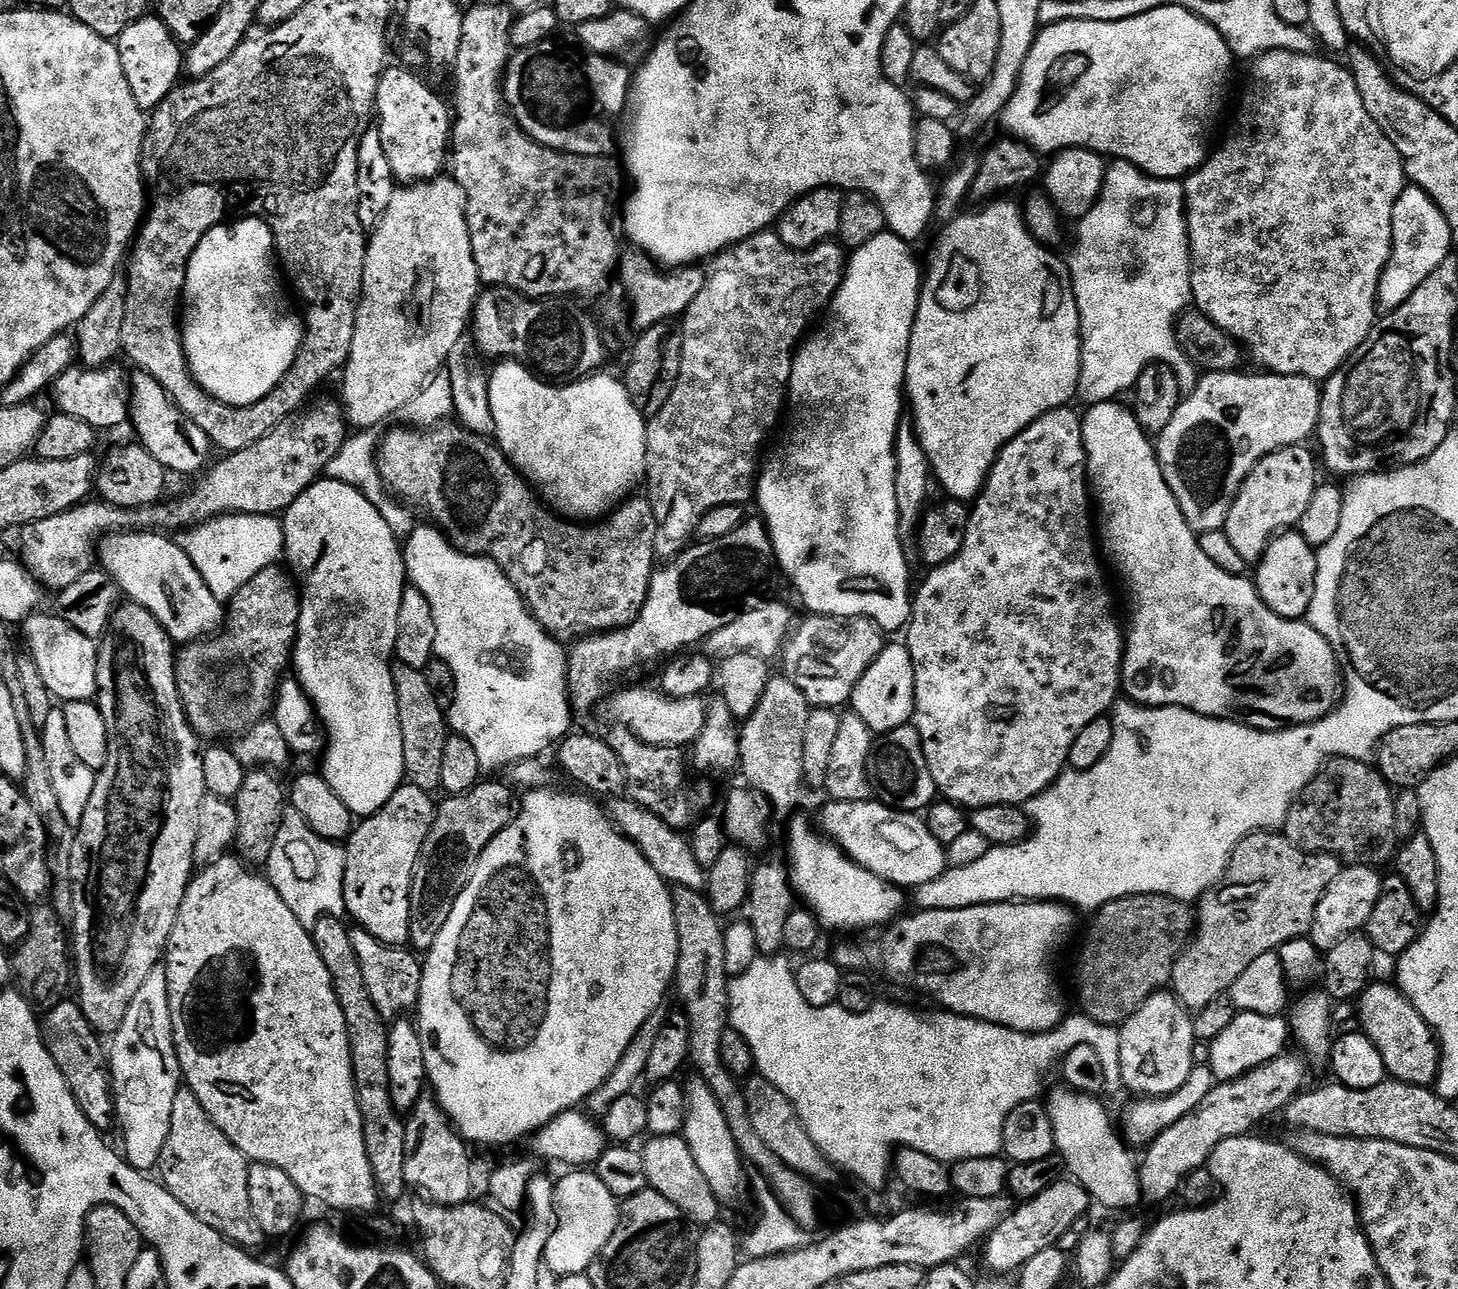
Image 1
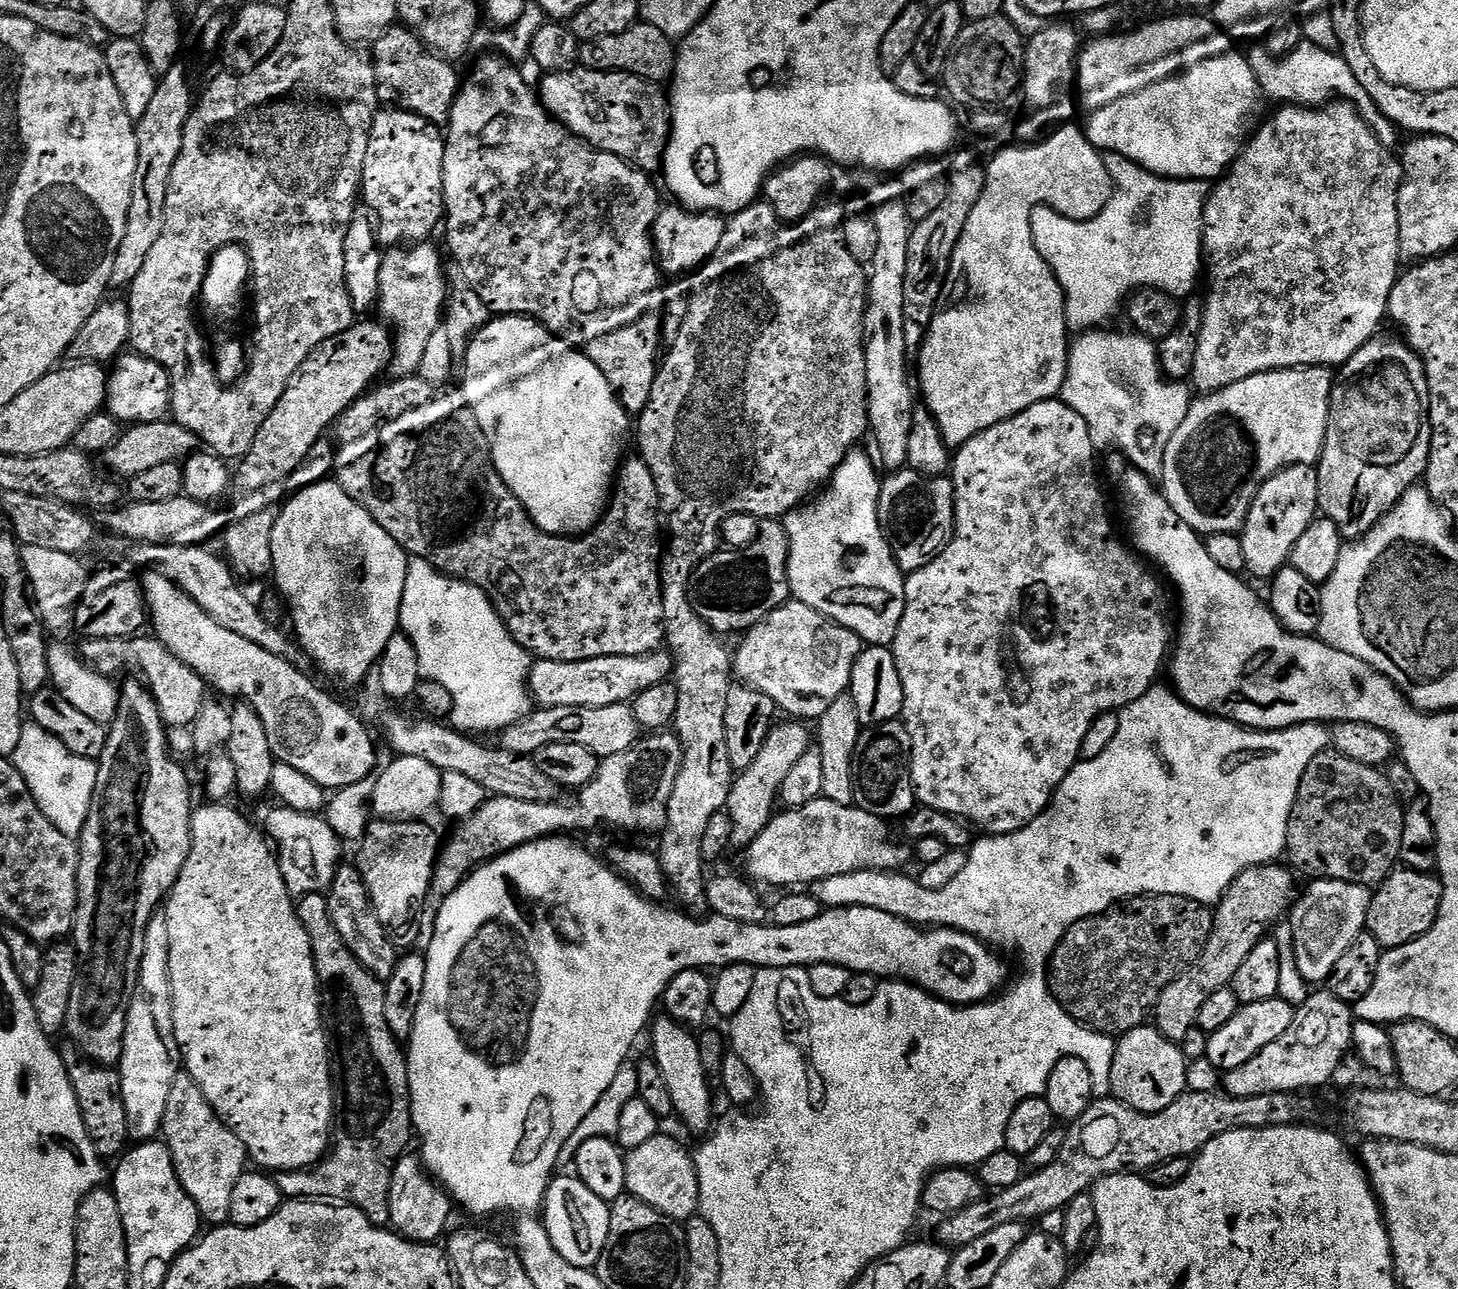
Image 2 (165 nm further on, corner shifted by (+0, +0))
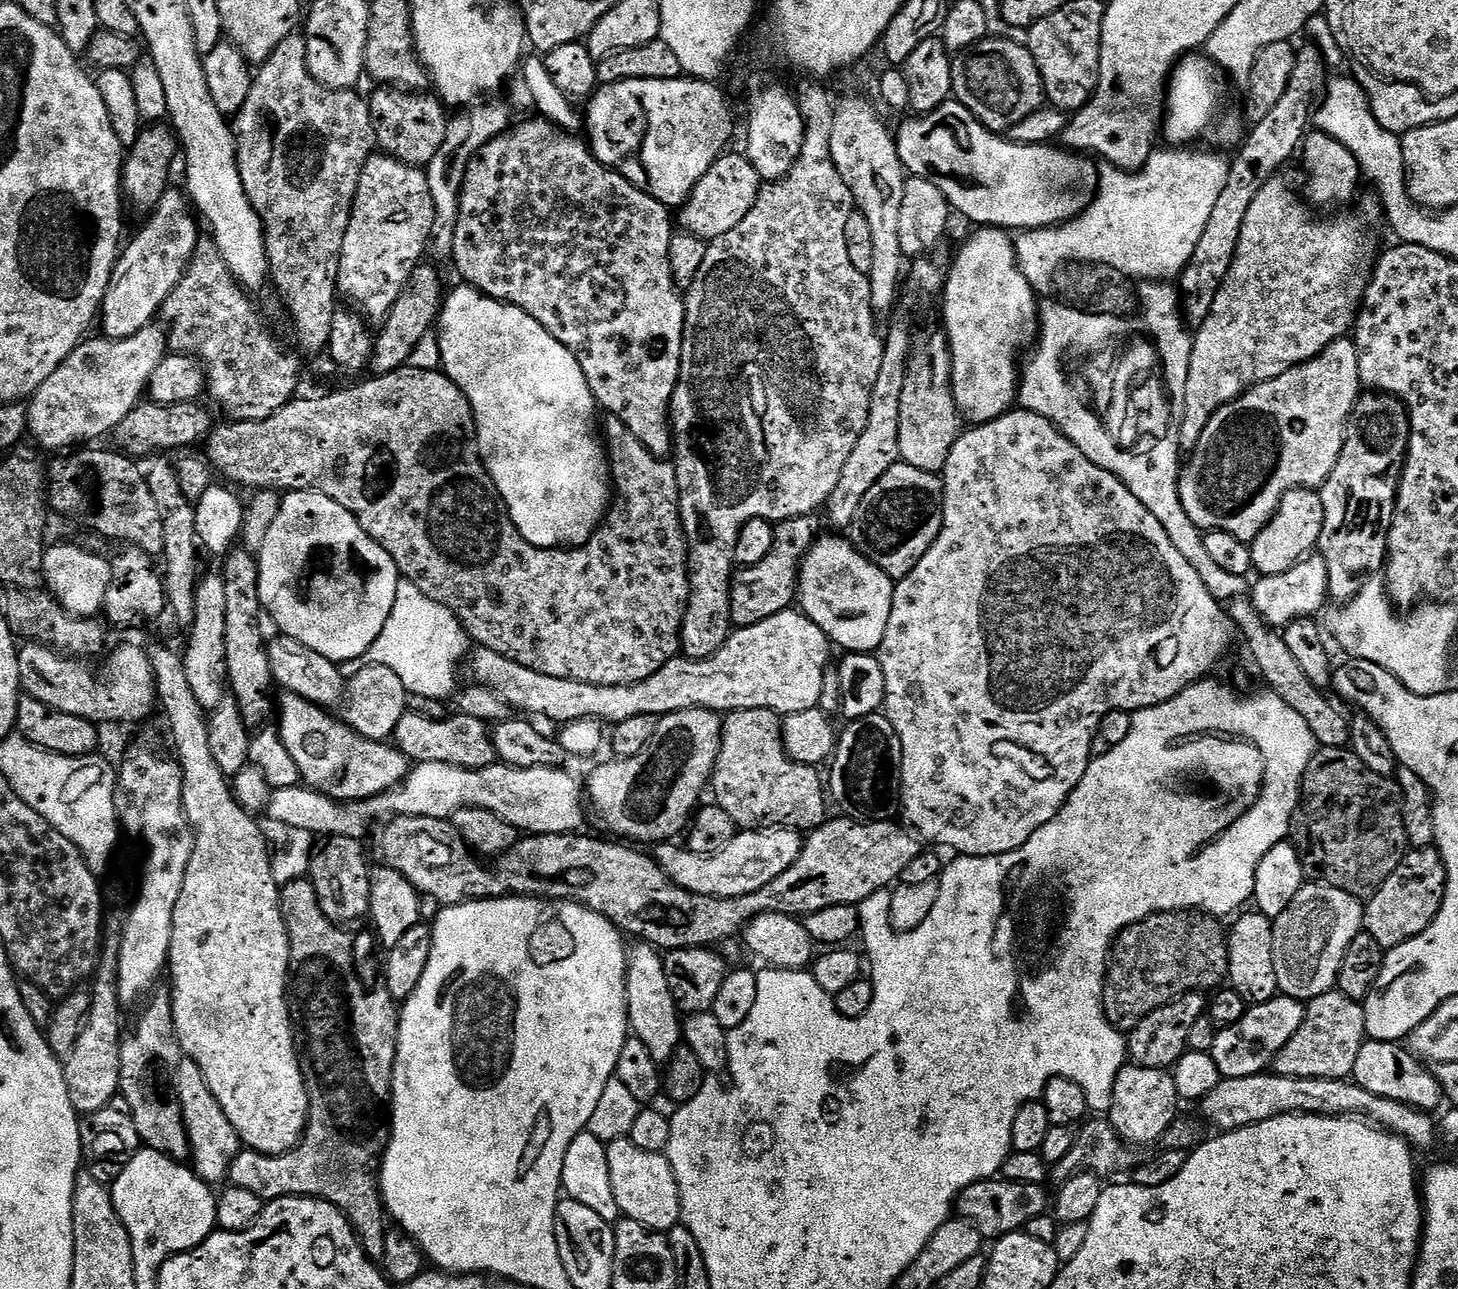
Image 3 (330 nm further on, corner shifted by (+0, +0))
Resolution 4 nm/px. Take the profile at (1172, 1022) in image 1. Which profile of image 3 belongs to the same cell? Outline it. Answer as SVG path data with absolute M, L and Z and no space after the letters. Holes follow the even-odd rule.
M1125 1063L1112 1091L1112 1105L1106 1114L1117 1134L1133 1146L1163 1141L1166 1130L1176 1119L1176 1104L1180 1100L1171 1071Z

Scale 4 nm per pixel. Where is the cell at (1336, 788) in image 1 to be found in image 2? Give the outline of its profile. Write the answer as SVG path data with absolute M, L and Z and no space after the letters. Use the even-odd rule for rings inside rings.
M1335 750L1319 752L1314 762L1306 766L1306 774L1288 819L1287 859L1292 859L1291 863L1297 869L1300 867L1308 878L1379 886L1397 867L1400 858L1404 810L1405 805L1397 796L1396 787L1380 768L1354 762L1354 758L1346 758Z

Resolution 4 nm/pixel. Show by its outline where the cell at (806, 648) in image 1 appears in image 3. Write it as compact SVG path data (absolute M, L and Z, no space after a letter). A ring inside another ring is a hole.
M789 610L774 614L774 618L766 618L766 622L754 622L754 626L736 628L722 646L722 650L712 656L668 660L666 666L650 674L650 678L622 686L598 686L570 678L550 678L550 674L538 674L538 670L530 670L489 648L477 647L475 651L471 653L472 676L476 679L473 681L491 692L497 692L509 709L516 711L517 708L520 711L517 713L527 714L532 718L545 716L546 719L553 720L556 726L563 726L574 720L599 720L605 725L615 726L626 722L626 718L659 718L691 708L709 708L717 714L765 708L784 716L794 714L798 710L810 710L817 707L822 698L822 682L830 666L831 660L828 659L831 658L832 652L834 653L834 645L805 612Z

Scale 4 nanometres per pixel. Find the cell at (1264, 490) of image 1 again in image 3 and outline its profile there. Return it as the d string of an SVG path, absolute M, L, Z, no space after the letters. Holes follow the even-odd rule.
M1295 488L1286 493L1278 510L1251 542L1252 567L1260 576L1281 576L1317 551L1322 534L1322 498L1314 488Z

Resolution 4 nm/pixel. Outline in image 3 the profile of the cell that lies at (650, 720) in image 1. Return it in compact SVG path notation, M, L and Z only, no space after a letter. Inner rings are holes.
M405 711L397 723L394 744L403 756L416 764L446 762L459 768L489 768L498 760L489 725L478 718L459 714L449 714L443 720L431 720L422 718L422 714L417 712Z

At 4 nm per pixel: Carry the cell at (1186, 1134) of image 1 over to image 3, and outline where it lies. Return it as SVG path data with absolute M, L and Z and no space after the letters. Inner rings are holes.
M1339 990L1327 992L1307 1001L1304 1021L1302 1026L1298 1026L1298 1034L1294 1034L1294 1038L1290 1038L1290 1042L1286 1042L1276 1056L1275 1075L1331 1080L1351 1077L1354 1062L1358 1062L1358 1050L1362 1050L1365 1039L1363 1003L1346 998L1346 994Z

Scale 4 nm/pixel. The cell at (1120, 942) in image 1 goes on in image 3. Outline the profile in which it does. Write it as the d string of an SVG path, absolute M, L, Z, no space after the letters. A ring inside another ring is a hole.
M1199 910L1155 912L1125 928L1112 945L1104 986L1106 1018L1125 1034L1146 1014L1154 1014L1188 992L1216 990L1228 974L1228 938L1217 917Z

